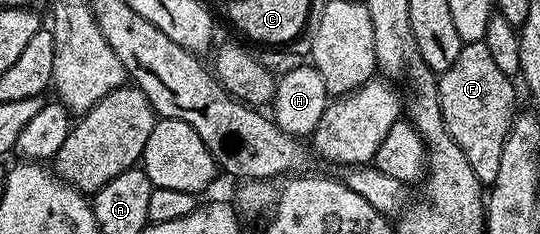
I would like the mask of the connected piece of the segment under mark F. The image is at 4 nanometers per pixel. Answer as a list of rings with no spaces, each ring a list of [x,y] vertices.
[[[478,40],[464,44],[461,54],[457,54],[457,62],[453,62],[449,70],[438,73],[437,83],[441,118],[445,118],[453,142],[461,146],[480,184],[494,184],[497,169],[501,167],[501,150],[505,150],[505,140],[517,115],[512,77],[501,74],[501,69],[489,54],[489,46]]]

